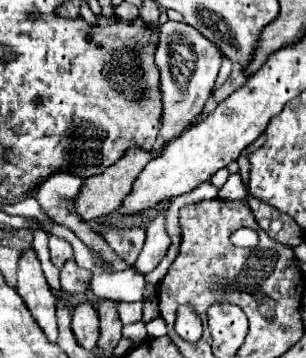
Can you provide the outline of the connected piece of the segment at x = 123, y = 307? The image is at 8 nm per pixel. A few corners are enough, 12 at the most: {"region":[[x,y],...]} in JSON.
{"region":[[117,302],[123,324],[139,322],[143,302]]}

